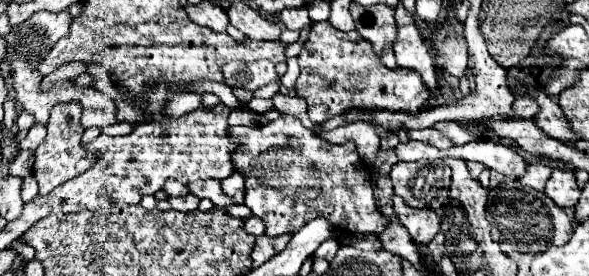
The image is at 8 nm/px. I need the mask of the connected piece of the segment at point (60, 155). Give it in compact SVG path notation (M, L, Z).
M74 101L56 105L52 109L50 121L46 125L48 135L44 143L36 149L36 163L34 163L34 177L40 185L40 195L46 195L50 193L50 189L74 179L94 163L94 157L80 143L80 135L84 133L84 127L80 125L80 115L82 115L82 107L78 103L74 105Z

